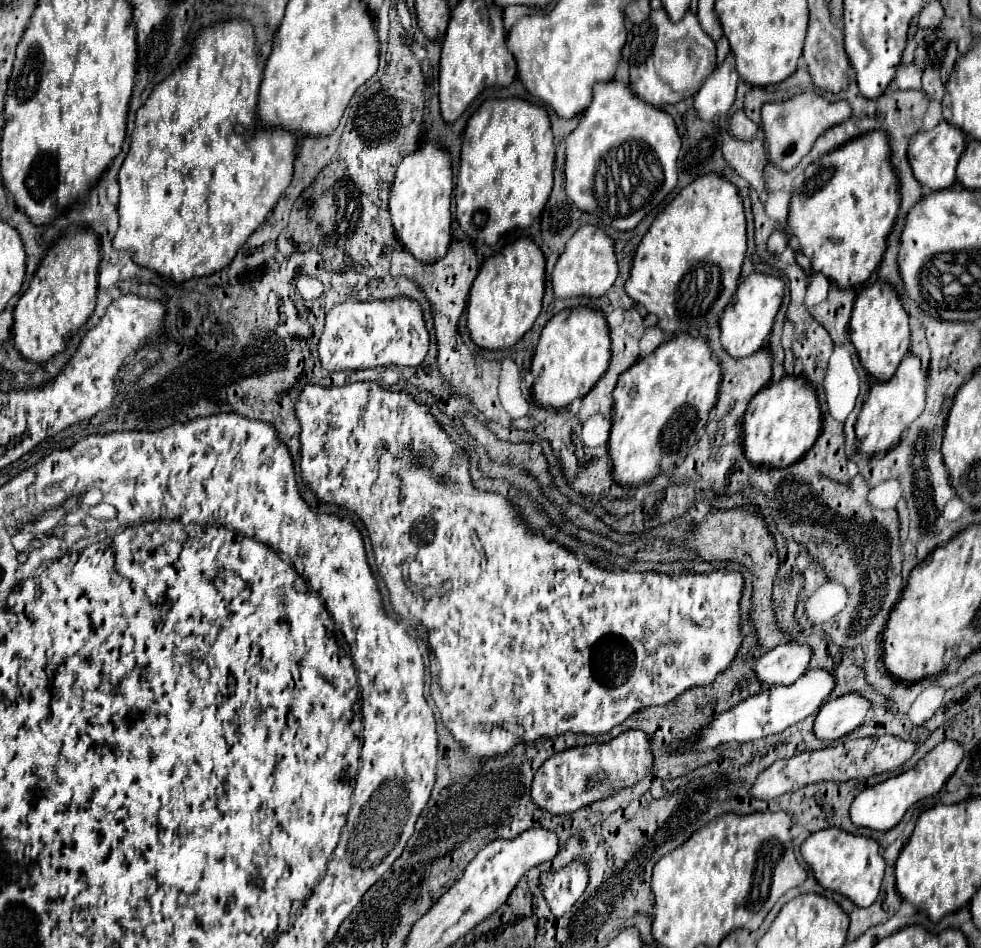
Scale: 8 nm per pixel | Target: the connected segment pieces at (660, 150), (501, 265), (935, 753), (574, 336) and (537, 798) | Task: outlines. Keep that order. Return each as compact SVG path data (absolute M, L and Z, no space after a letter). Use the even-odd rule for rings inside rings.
M610 80L594 84L590 106L584 110L580 124L566 138L566 194L576 208L598 216L604 224L618 230L632 230L676 186L678 152L680 136L670 114L650 106L622 82Z
M518 240L502 252L490 256L472 284L468 298L468 332L476 346L484 350L504 350L514 346L534 324L542 310L544 296L544 254L530 240Z
M944 740L940 742L932 752L928 752L914 768L892 776L876 786L870 786L866 790L862 790L850 808L850 818L858 828L870 828L870 830L882 830L888 832L892 830L902 816L906 814L906 810L916 804L918 800L926 798L926 796L934 796L940 792L940 788L946 784L946 780L954 774L954 770L958 768L958 764L962 762L962 746L958 742L952 740Z
M572 308L556 314L542 330L532 358L532 394L542 406L568 408L576 398L584 398L600 380L610 362L608 324L598 310Z
M626 730L620 736L612 738L610 742L594 742L588 746L576 746L576 748L568 748L562 752L556 752L552 758L548 758L540 770L534 776L534 784L532 784L532 800L552 812L552 814L570 814L578 808L584 808L596 800L608 798L610 794L636 784L638 780L642 780L650 768L652 768L654 756L650 750L650 742L646 738L644 732L640 730ZM602 768L606 772L606 780L600 786L594 786L592 790L586 790L586 782L588 776L596 770Z

